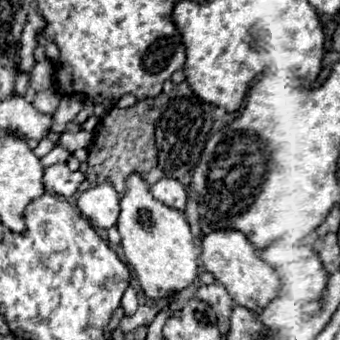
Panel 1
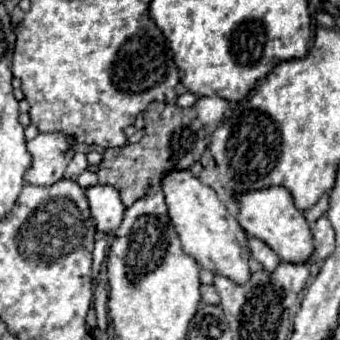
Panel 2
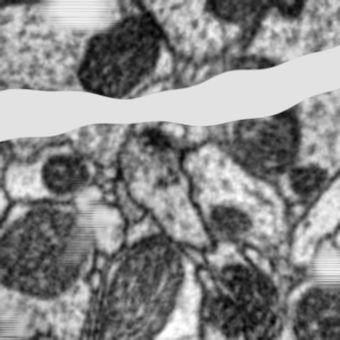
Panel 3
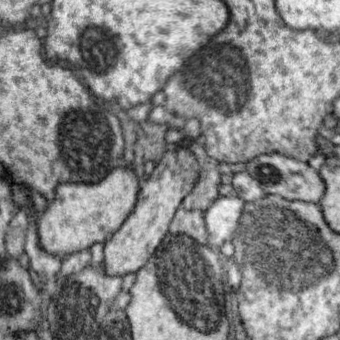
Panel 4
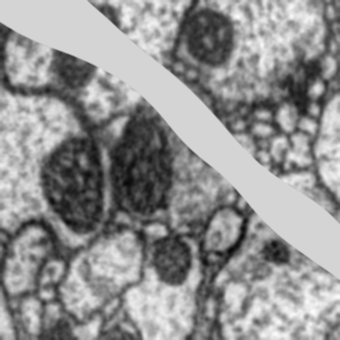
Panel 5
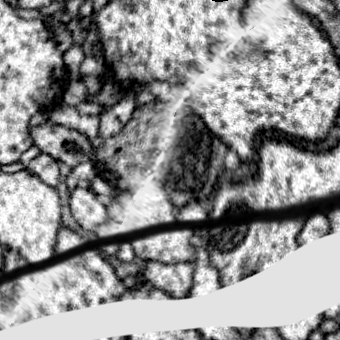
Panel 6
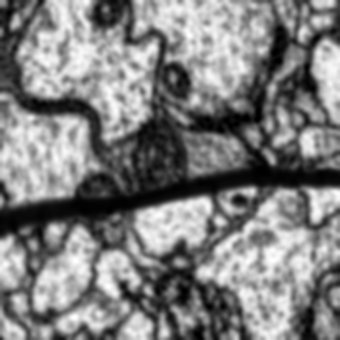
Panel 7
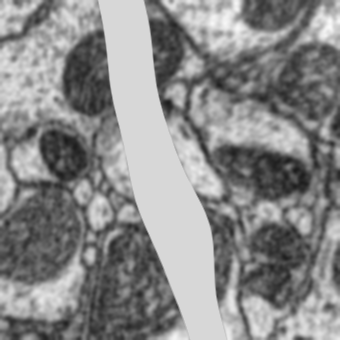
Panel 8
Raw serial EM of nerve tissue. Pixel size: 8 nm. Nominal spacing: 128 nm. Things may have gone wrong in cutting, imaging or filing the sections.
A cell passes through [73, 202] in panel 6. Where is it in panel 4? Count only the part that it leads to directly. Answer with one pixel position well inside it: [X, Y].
[293, 180]

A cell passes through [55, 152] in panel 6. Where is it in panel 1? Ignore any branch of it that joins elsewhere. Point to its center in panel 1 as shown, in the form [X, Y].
[18, 116]

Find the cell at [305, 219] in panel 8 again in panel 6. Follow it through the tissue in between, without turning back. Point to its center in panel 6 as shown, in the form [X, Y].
[317, 226]

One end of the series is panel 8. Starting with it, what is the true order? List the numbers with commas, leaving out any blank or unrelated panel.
8, 3, 4, 2, 5, 1, 7, 6

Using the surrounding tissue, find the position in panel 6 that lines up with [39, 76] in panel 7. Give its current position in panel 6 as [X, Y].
[310, 99]

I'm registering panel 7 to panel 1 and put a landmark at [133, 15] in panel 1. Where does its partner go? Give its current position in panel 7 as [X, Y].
[211, 40]

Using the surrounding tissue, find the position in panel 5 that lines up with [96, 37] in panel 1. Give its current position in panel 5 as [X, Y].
[262, 12]

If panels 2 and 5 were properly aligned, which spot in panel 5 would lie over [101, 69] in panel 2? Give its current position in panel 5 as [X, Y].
[255, 40]

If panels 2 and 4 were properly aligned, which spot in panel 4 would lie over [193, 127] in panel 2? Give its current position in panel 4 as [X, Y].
[147, 140]

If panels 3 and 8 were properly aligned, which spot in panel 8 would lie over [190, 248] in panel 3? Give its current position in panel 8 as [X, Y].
[236, 219]

